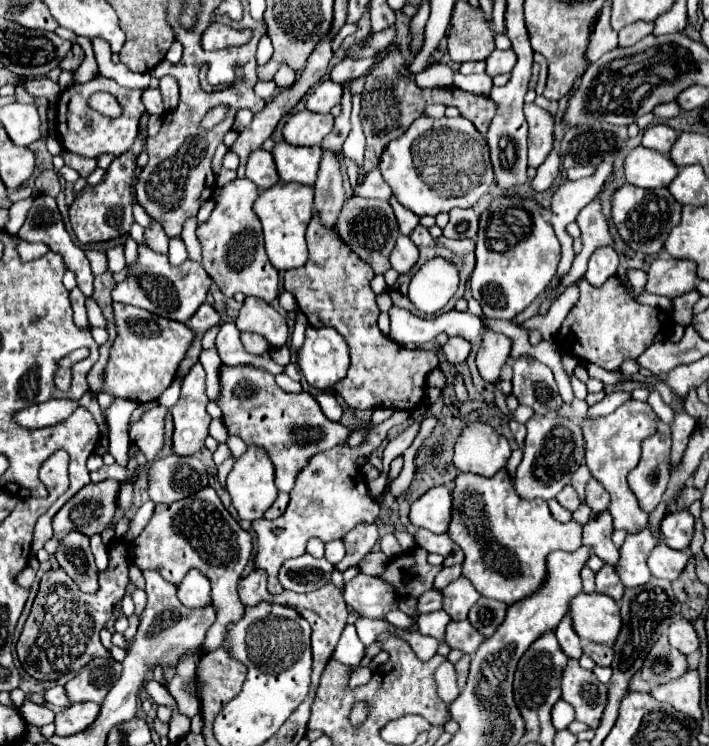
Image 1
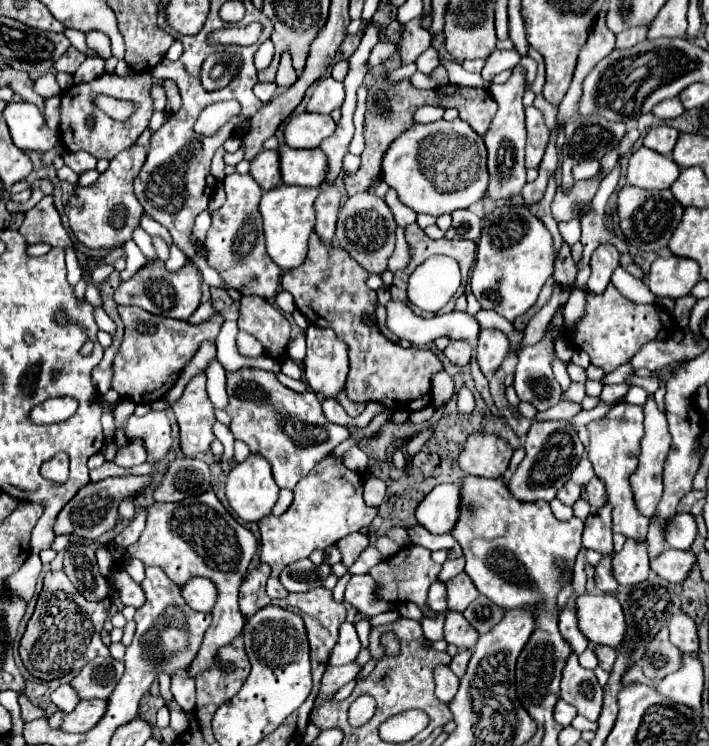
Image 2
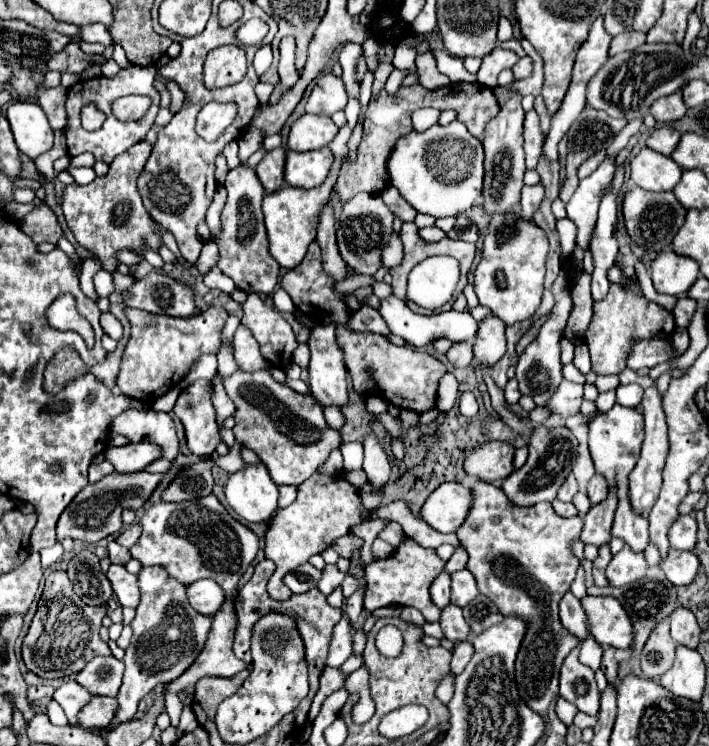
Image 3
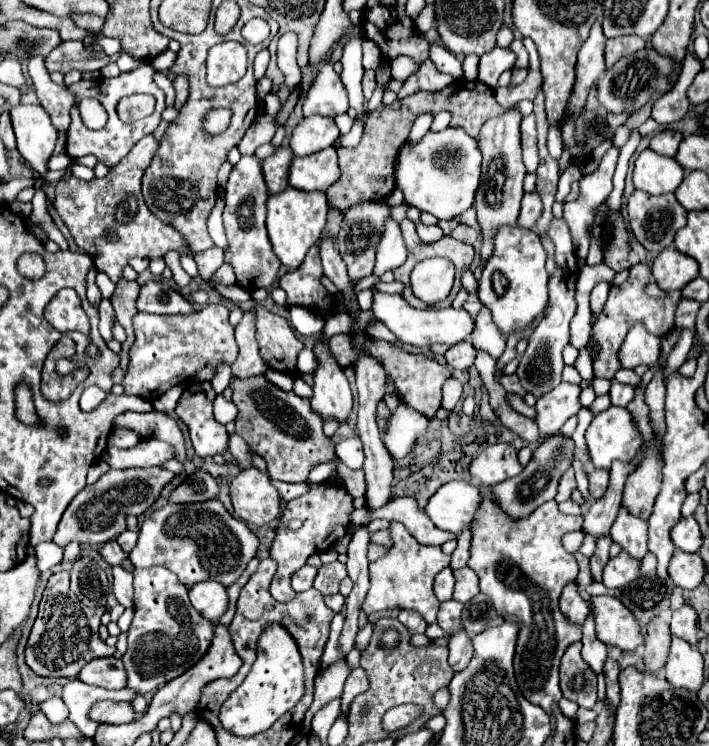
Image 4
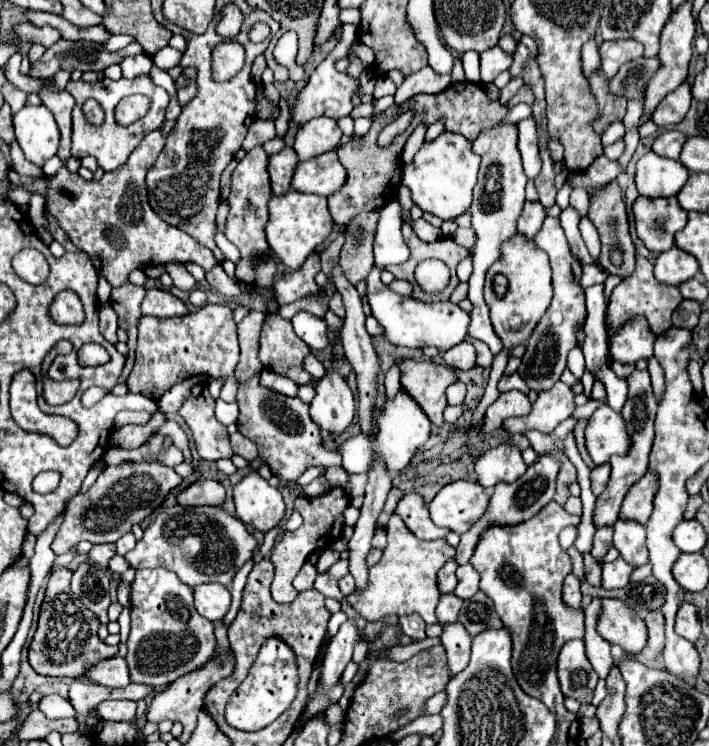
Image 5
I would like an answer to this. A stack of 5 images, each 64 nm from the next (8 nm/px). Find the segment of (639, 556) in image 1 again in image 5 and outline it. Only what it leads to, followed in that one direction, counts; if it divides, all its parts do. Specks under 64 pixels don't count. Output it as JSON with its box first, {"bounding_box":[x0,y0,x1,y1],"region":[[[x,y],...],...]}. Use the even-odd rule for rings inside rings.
{"bounding_box":[602,558,634,590],"region":[[[616,558],[614,562],[602,566],[602,586],[606,590],[624,588],[630,582],[632,572],[634,572],[634,568],[624,558]]]}

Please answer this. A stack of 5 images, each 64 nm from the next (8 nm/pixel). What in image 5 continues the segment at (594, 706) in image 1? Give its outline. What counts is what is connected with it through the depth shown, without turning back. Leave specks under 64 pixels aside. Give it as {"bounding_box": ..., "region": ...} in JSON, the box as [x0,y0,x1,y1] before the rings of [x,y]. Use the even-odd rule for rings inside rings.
{"bounding_box":[558,640,598,704],"region":[[[570,640],[558,656],[558,678],[566,698],[576,698],[580,704],[592,704],[598,674],[584,654],[582,640]]]}

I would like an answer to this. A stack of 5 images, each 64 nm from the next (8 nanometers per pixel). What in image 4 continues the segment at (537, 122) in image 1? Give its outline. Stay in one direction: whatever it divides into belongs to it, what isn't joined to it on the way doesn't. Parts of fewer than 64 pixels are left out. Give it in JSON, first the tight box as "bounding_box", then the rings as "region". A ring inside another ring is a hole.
{"bounding_box":[522,116,538,172],"region":[[[536,116],[522,118],[522,150],[526,172],[536,172],[538,168],[538,146],[536,146]]]}

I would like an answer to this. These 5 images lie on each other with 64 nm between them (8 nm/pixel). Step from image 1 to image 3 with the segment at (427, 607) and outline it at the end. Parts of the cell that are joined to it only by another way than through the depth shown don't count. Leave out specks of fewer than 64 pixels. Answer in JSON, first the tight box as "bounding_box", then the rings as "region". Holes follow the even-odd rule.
{"bounding_box":[430,572,450,610],"region":[[[442,572],[430,586],[430,598],[432,602],[442,610],[450,604],[450,578],[446,572]]]}

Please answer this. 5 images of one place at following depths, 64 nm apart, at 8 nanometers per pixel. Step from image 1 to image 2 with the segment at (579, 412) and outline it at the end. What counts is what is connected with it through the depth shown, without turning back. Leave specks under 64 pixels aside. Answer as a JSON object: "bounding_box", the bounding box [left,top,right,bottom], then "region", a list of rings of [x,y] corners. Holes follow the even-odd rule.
{"bounding_box":[536,400,582,420],"region":[[[562,400],[558,406],[552,406],[546,412],[538,412],[536,420],[572,420],[578,412],[582,412],[582,404],[570,404],[568,400]]]}

